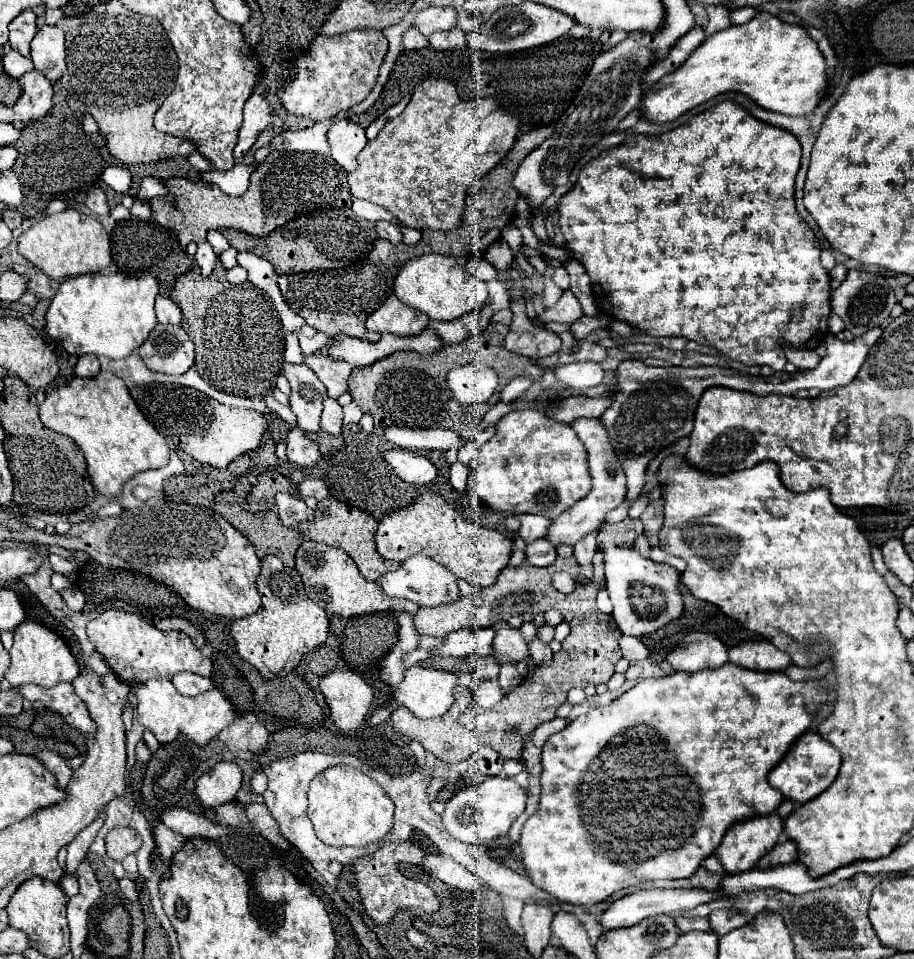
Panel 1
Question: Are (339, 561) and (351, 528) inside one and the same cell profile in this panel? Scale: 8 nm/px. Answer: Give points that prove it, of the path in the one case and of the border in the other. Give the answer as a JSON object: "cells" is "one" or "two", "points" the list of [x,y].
{"cells":"two","points":[[338,548],[343,549],[352,557],[366,581],[376,582]]}

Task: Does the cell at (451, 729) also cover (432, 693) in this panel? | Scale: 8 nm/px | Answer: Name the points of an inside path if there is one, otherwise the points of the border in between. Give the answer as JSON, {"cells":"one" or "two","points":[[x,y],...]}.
{"cells":"two","points":[[400,707],[409,709],[421,720],[441,717],[454,704],[454,691],[458,686]]}

